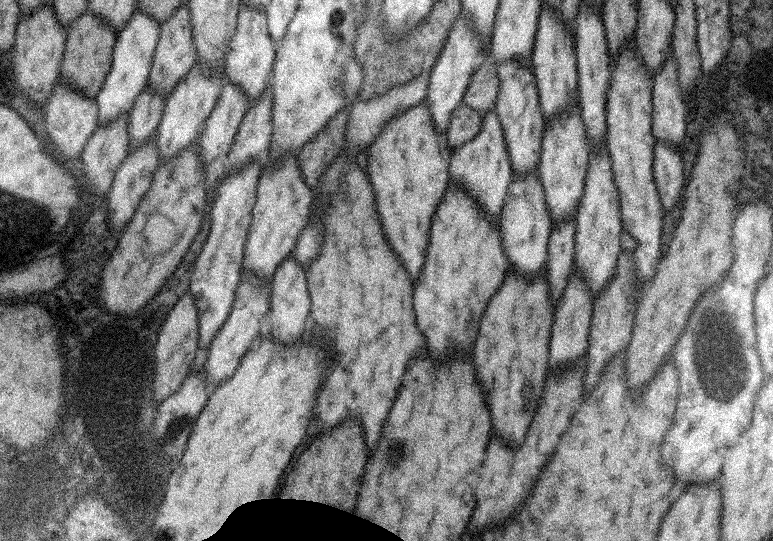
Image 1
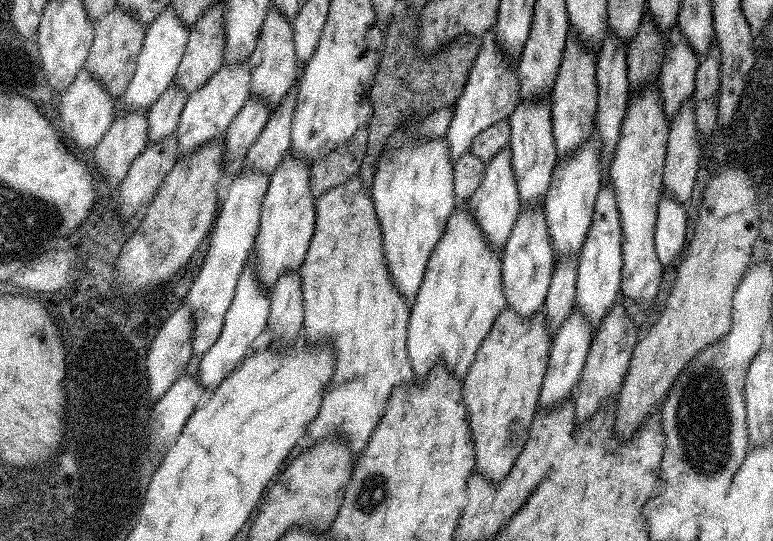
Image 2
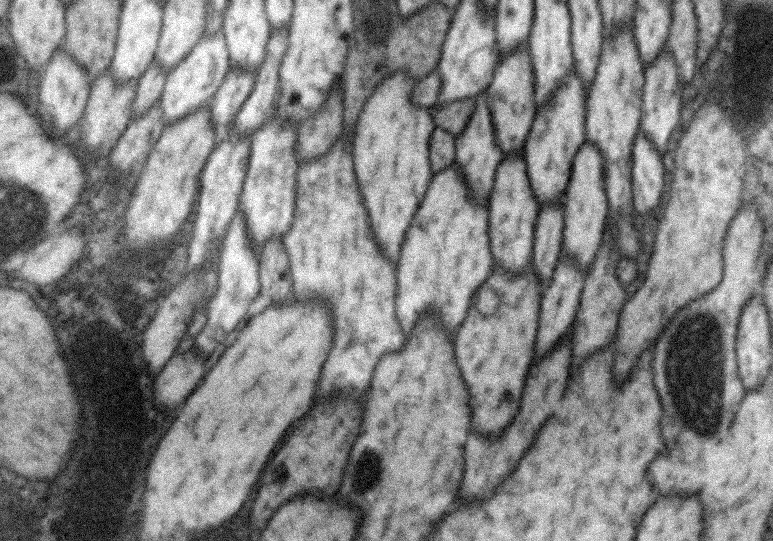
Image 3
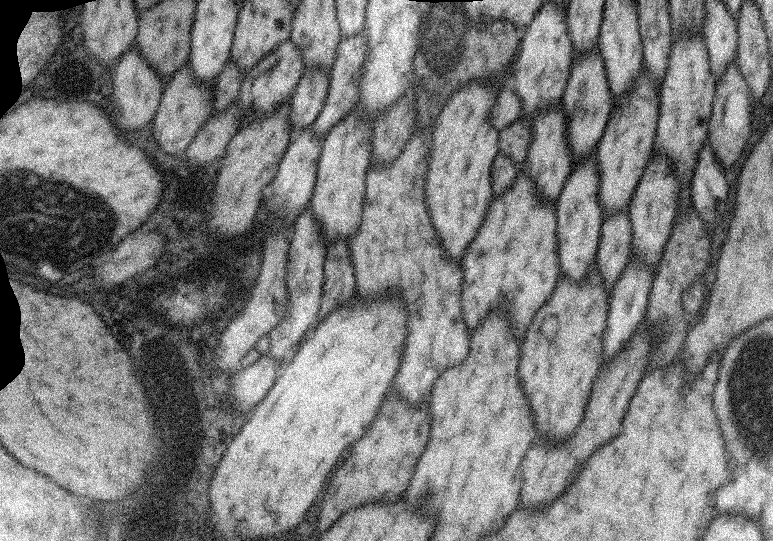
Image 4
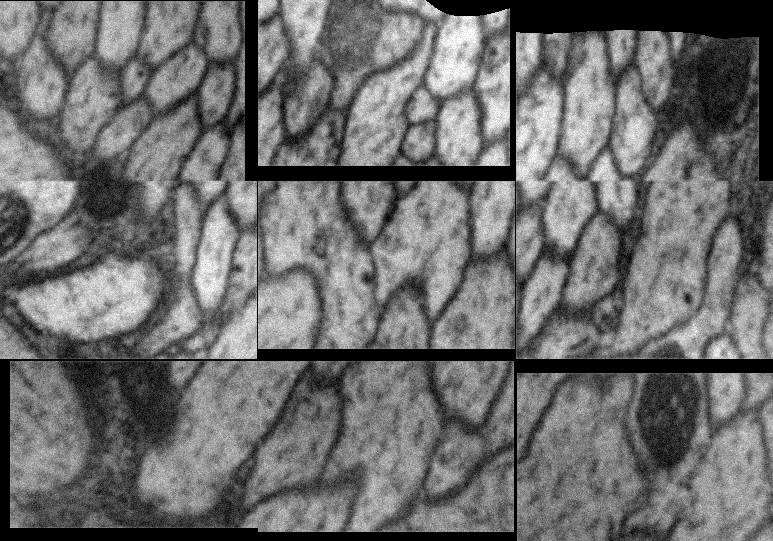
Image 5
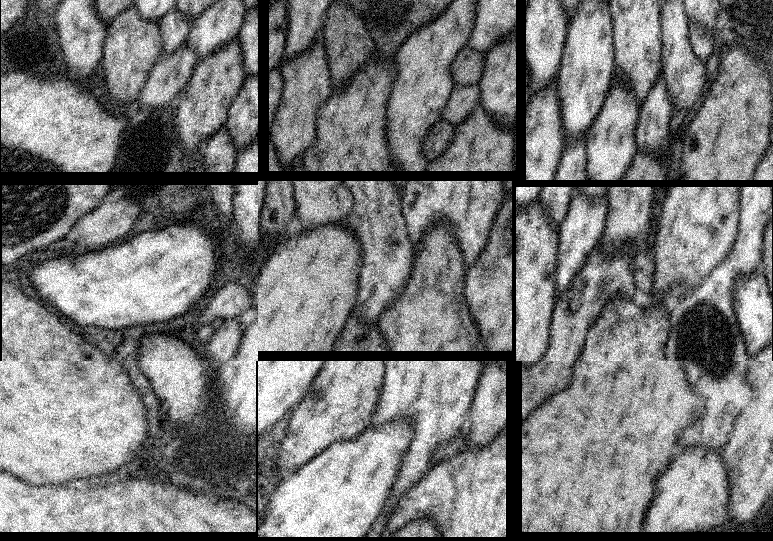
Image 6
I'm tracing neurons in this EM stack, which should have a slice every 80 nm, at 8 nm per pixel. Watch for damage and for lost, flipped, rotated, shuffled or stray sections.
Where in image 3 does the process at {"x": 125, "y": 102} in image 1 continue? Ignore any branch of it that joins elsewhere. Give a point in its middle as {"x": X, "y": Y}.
{"x": 140, "y": 31}

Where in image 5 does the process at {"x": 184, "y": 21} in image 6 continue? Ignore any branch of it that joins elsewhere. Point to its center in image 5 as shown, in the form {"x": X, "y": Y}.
{"x": 134, "y": 78}

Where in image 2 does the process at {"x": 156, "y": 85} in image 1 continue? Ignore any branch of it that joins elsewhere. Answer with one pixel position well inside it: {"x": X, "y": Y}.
{"x": 207, "y": 49}

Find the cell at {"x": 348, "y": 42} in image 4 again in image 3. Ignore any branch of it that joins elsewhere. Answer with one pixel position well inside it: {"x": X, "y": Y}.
{"x": 261, "y": 107}

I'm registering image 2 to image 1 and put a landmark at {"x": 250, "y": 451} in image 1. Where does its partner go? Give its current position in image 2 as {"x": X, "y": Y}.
{"x": 223, "y": 475}

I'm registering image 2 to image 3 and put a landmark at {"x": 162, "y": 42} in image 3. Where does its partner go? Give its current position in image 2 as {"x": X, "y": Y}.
{"x": 192, "y": 52}

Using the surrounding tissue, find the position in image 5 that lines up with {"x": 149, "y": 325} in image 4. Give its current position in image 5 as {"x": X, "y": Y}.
{"x": 54, "y": 330}

